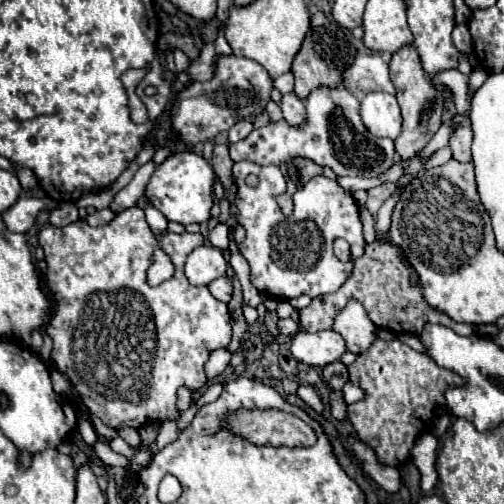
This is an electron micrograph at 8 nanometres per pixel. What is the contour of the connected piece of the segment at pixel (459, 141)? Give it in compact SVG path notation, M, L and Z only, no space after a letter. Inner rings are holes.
M462 125L458 131L452 133L452 137L450 137L450 149L452 149L456 161L462 161L462 163L472 161L472 153L470 153L472 137L474 137L474 133L472 133L470 125Z

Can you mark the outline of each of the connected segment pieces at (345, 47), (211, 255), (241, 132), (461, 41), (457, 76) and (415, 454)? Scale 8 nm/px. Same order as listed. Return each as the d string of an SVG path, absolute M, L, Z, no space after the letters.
M312 7L310 11L312 11L310 31L302 43L302 49L298 51L298 55L292 63L292 73L296 79L294 93L298 95L298 99L306 99L320 85L330 87L330 89L340 87L344 81L344 69L348 69L348 65L352 65L354 55L356 55L356 49L350 45L350 41L346 39L340 25L328 21L326 15L316 7Z
M212 245L196 247L188 259L186 259L186 277L190 285L206 287L218 277L224 277L228 269L228 263L224 259L224 253Z
M246 119L238 121L238 123L228 131L228 135L230 135L230 143L238 143L240 139L248 137L250 131L252 131L252 121L246 121Z
M460 23L454 27L452 32L452 39L454 45L460 52L470 52L473 49L473 40L468 31L468 25L466 23Z
M450 69L444 71L436 77L436 83L448 85L454 93L454 105L456 105L456 113L464 117L464 121L470 115L470 83L468 83L468 75L462 75L458 69Z
M422 433L412 449L412 461L418 467L422 475L422 493L434 493L438 485L438 473L436 473L436 449L438 441L430 433Z

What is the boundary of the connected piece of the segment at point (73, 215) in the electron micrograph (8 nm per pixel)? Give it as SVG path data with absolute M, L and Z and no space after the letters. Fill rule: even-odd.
M60 203L60 207L50 211L48 223L54 227L64 227L78 221L78 207L74 203Z

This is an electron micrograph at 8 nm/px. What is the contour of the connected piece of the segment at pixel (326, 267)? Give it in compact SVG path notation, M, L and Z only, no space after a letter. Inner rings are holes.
M252 161L234 163L234 177L238 185L236 207L238 221L246 227L246 239L240 245L244 259L250 263L252 285L278 299L292 299L300 295L318 297L338 291L346 279L352 275L352 263L340 263L332 251L336 239L346 239L352 249L352 257L362 257L366 241L362 237L362 223L358 217L358 205L352 193L344 191L336 181L324 175L312 177L304 189L292 195L294 213L284 217L276 195L282 195L286 181L276 165L260 167ZM254 173L260 179L256 189L246 185L246 177Z

